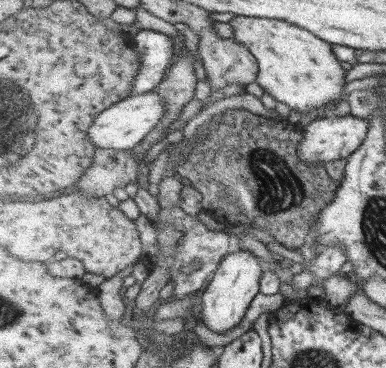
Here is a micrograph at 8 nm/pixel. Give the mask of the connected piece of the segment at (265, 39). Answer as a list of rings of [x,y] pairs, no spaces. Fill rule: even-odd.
[[[236,16],[229,25],[233,27],[233,39],[256,56],[259,65],[256,82],[278,103],[309,113],[328,105],[336,107],[337,102],[347,99],[348,94],[342,95],[346,87],[345,67],[334,55],[332,45],[324,39],[299,25],[269,18]]]

